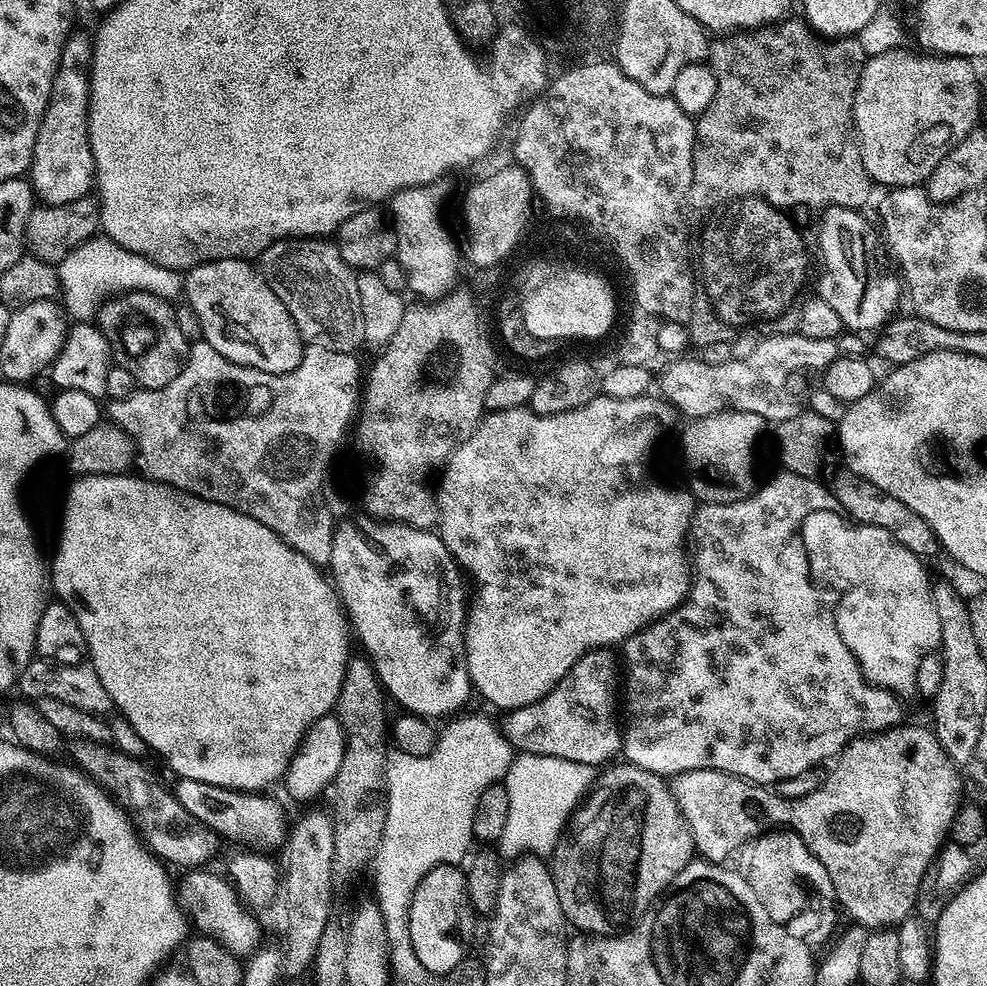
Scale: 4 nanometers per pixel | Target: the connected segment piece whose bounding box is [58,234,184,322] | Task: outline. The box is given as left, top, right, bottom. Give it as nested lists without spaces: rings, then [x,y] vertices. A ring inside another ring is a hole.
[[[97,234],[82,242],[59,265],[62,307],[73,321],[88,322],[111,292],[149,292],[164,300],[175,301],[184,291],[184,276],[138,252],[123,248],[108,236]]]

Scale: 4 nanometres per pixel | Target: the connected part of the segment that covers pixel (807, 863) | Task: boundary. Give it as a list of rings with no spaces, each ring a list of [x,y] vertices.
[[[773,830],[757,836],[742,845],[734,864],[740,876],[746,878],[751,890],[757,894],[762,906],[766,906],[768,913],[776,919],[776,924],[791,932],[798,941],[811,941],[812,931],[831,910],[836,891],[826,866],[822,866],[802,838],[791,830]]]

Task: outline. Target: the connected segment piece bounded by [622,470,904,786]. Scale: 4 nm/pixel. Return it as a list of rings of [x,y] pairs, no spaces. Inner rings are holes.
[[[785,470],[778,472],[773,480],[768,480],[765,484],[763,481],[744,500],[729,504],[700,504],[693,511],[692,523],[688,525],[690,587],[684,603],[653,620],[639,635],[630,636],[623,641],[622,660],[626,665],[626,687],[622,692],[622,708],[623,711],[624,708],[628,711],[628,720],[626,716],[626,727],[622,732],[622,752],[623,755],[628,755],[625,756],[627,763],[637,764],[642,770],[657,772],[665,778],[678,772],[713,768],[751,780],[754,784],[776,786],[779,780],[792,780],[795,776],[810,771],[823,760],[831,761],[857,736],[887,732],[889,728],[895,728],[903,721],[900,720],[904,716],[900,709],[901,697],[897,693],[889,692],[887,688],[876,687],[864,677],[864,671],[850,646],[842,642],[835,611],[824,605],[824,600],[812,581],[813,565],[810,563],[808,549],[804,546],[802,529],[805,520],[813,514],[828,514],[837,507],[831,487],[827,483],[819,484],[819,479],[813,477],[803,477],[802,474]]]

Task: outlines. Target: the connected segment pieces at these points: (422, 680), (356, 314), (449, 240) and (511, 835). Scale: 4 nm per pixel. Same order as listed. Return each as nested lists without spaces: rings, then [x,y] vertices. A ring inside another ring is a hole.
[[[341,523],[335,529],[330,576],[355,635],[357,632],[364,643],[363,651],[370,657],[380,676],[385,693],[391,699],[393,696],[405,713],[415,716],[448,718],[459,713],[463,709],[460,707],[474,696],[474,689],[464,650],[466,604],[456,596],[448,596],[444,600],[444,563],[450,560],[448,548],[435,531],[411,528],[409,524],[352,523]],[[443,604],[444,632],[432,632],[440,620],[440,607]]]
[[[281,238],[259,256],[258,267],[270,290],[290,310],[301,340],[350,353],[365,343],[357,273],[344,261],[335,243],[324,238]]]
[[[432,186],[423,188],[407,188],[402,192],[396,193],[390,201],[392,216],[390,223],[396,230],[396,254],[394,259],[406,270],[408,279],[408,292],[416,295],[424,302],[433,302],[443,296],[448,295],[457,287],[456,279],[460,276],[460,260],[462,264],[462,252],[456,248],[456,240],[444,229],[444,220],[440,217],[440,196],[436,193],[437,189]]]
[[[526,752],[515,757],[502,783],[504,789],[510,794],[510,814],[506,817],[506,830],[502,830],[502,838],[498,842],[499,855],[514,858],[528,851],[548,854],[556,847],[557,842],[560,841],[560,835],[564,833],[568,821],[572,819],[573,812],[585,799],[589,789],[593,787],[594,768],[593,765],[570,762],[566,758],[540,756],[536,752]]]

